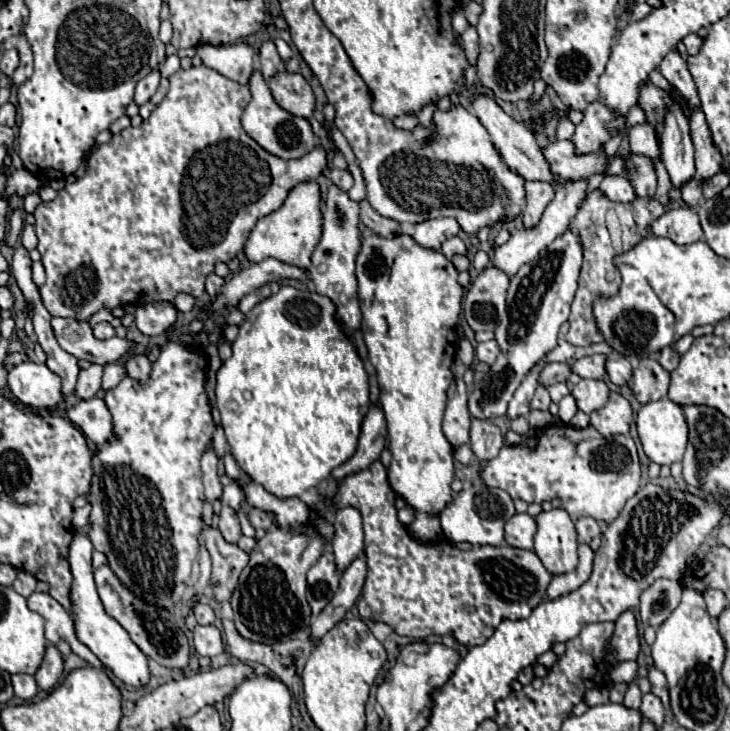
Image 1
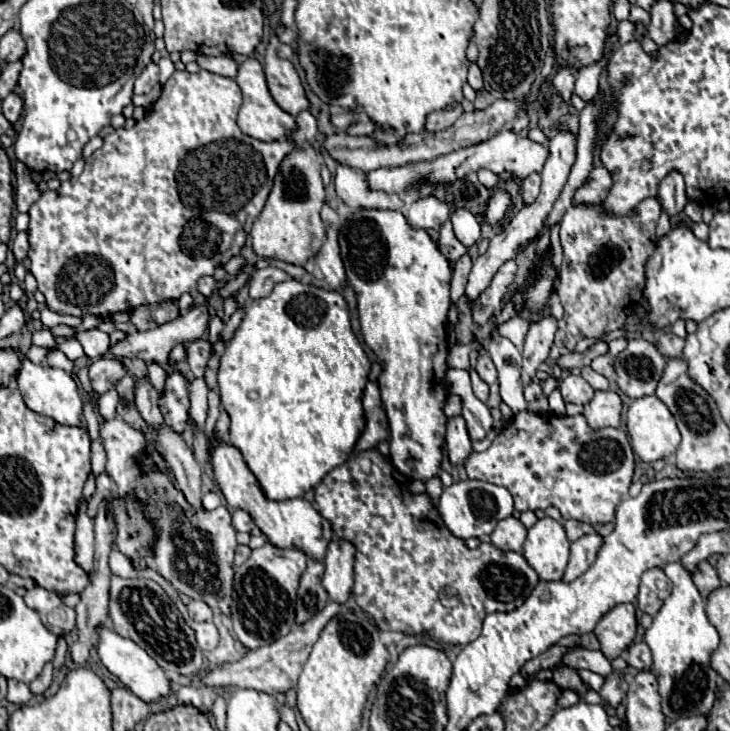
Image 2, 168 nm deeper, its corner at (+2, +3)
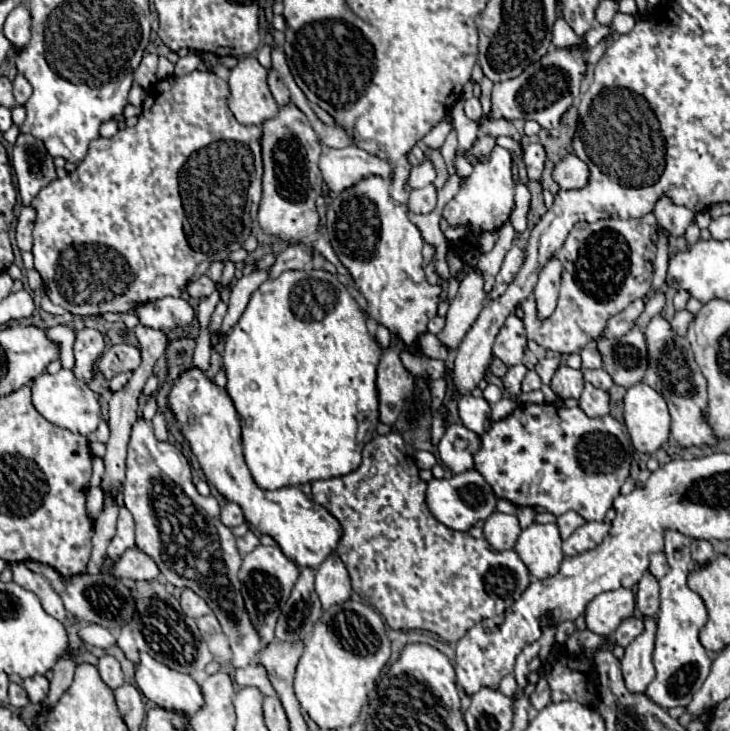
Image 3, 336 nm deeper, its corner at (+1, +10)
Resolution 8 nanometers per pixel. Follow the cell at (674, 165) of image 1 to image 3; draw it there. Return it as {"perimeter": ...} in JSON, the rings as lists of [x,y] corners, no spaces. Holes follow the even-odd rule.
{"perimeter":[[[668,198],[658,200],[658,204],[654,208],[654,216],[658,220],[658,226],[674,238],[682,236],[686,232],[686,228],[690,226],[690,222],[694,222],[692,210],[688,210],[684,206],[676,206]]]}

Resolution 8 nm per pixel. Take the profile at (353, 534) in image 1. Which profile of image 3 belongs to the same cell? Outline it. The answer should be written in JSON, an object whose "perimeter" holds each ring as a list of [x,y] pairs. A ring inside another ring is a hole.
{"perimeter":[[[330,554],[316,568],[316,584],[314,590],[322,602],[322,610],[328,610],[334,604],[342,604],[350,598],[352,586],[346,566],[336,554]]]}

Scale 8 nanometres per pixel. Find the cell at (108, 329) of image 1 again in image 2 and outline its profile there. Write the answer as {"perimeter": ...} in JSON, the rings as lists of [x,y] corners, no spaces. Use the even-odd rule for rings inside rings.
{"perimeter":[[[89,329],[89,331],[83,331],[77,335],[77,341],[83,345],[85,349],[85,355],[91,357],[91,359],[97,359],[97,357],[103,357],[111,345],[109,341],[109,335],[99,331],[99,329]]]}

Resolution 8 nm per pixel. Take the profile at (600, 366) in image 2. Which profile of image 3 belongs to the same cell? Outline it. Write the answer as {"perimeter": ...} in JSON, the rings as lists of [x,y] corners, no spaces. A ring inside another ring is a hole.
{"perimeter":[[[588,344],[580,350],[580,356],[582,356],[582,368],[580,370],[592,370],[592,368],[602,368],[602,360],[600,360],[600,354],[598,350]]]}

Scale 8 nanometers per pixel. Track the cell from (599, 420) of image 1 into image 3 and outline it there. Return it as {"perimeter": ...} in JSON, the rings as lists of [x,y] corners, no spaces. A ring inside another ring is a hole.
{"perimeter":[[[584,382],[584,390],[578,398],[580,402],[580,408],[586,412],[586,416],[594,418],[594,416],[604,416],[608,414],[608,402],[610,402],[610,396],[608,392],[592,386],[590,382]]]}

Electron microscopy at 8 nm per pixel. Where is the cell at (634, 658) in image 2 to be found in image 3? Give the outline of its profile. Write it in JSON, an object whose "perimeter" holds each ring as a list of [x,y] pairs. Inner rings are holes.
{"perimeter":[[[630,616],[628,620],[622,620],[622,622],[620,622],[618,630],[614,632],[614,640],[616,640],[620,646],[626,648],[642,630],[644,630],[642,620],[636,618],[636,616]]]}

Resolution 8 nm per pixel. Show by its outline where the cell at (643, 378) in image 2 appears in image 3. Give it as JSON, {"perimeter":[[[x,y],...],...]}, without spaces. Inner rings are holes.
{"perimeter":[[[638,328],[620,338],[600,338],[596,348],[602,356],[602,368],[610,374],[614,384],[632,386],[644,378],[646,370],[646,344]]]}

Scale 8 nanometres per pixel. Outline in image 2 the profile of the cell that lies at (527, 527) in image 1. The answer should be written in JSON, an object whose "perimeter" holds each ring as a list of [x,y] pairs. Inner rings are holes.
{"perimeter":[[[507,517],[497,523],[497,527],[489,539],[501,551],[521,551],[525,537],[527,537],[525,525],[521,525],[521,521],[517,517]]]}

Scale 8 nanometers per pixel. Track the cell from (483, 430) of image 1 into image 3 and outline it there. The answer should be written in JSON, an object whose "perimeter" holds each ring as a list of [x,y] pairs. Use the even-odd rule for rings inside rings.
{"perimeter":[[[466,394],[458,400],[458,416],[460,416],[460,422],[470,428],[472,432],[476,434],[484,434],[492,420],[490,420],[490,406],[484,398],[476,398],[472,394]]]}

